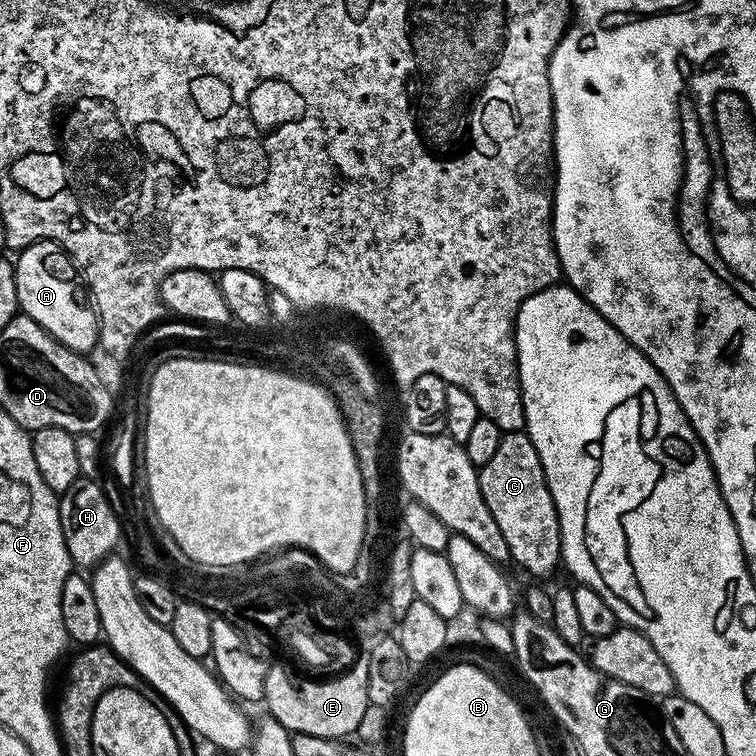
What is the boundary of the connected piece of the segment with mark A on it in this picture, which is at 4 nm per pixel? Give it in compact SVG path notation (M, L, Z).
M37 240L36 243L19 249L15 257L16 289L18 308L29 316L42 330L46 330L70 351L88 354L98 344L102 329L98 323L96 309L86 299L86 288L78 275L78 269L52 240Z

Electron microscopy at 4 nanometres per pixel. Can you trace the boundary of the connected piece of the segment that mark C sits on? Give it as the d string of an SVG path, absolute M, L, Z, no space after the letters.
M527 431L506 432L501 435L498 450L490 462L486 462L478 472L482 498L494 518L498 522L498 530L502 530L502 538L506 538L508 555L511 563L525 568L532 576L548 576L562 564L560 554L560 519L554 506L554 498L548 489L548 480L544 477L544 467L538 458L538 450L528 437Z

